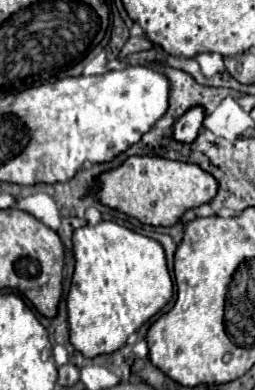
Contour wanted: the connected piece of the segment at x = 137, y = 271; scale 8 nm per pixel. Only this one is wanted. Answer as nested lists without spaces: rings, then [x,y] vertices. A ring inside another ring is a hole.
[[[100,221],[98,225],[84,225],[74,231],[74,277],[68,291],[68,325],[70,341],[84,357],[108,355],[124,347],[126,339],[140,329],[150,317],[154,317],[172,297],[174,287],[166,267],[164,249],[158,241],[138,235],[112,221]]]

